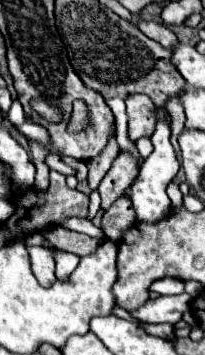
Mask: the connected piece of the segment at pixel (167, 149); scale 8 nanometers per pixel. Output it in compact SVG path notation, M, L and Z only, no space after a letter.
M155 107L155 119L157 119L157 125L155 125L155 131L151 135L151 141L153 141L155 149L143 161L141 173L139 173L137 181L131 187L131 201L133 201L133 209L137 213L137 219L147 221L147 223L155 223L155 221L159 221L161 217L167 215L167 207L171 205L171 201L169 201L165 189L167 189L167 185L171 183L171 179L177 175L177 171L181 167L179 161L177 161L175 149L173 149L173 145L169 141L171 127L169 127L169 121L167 121L167 111L163 107Z

